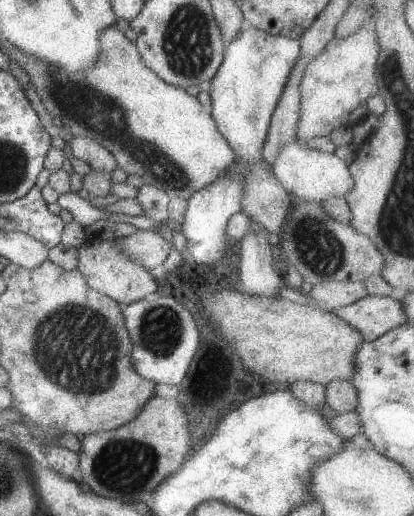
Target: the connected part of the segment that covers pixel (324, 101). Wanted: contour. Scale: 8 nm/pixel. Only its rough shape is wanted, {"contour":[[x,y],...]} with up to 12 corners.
{"contour":[[376,32],[334,36],[299,85],[299,142],[378,92]]}

